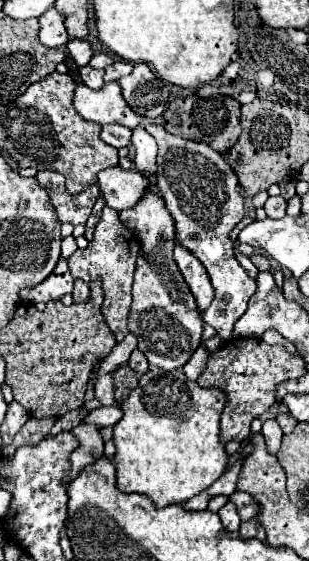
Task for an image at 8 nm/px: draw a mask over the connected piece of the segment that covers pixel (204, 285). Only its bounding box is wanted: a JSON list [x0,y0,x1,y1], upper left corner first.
[175,247,215,313]

